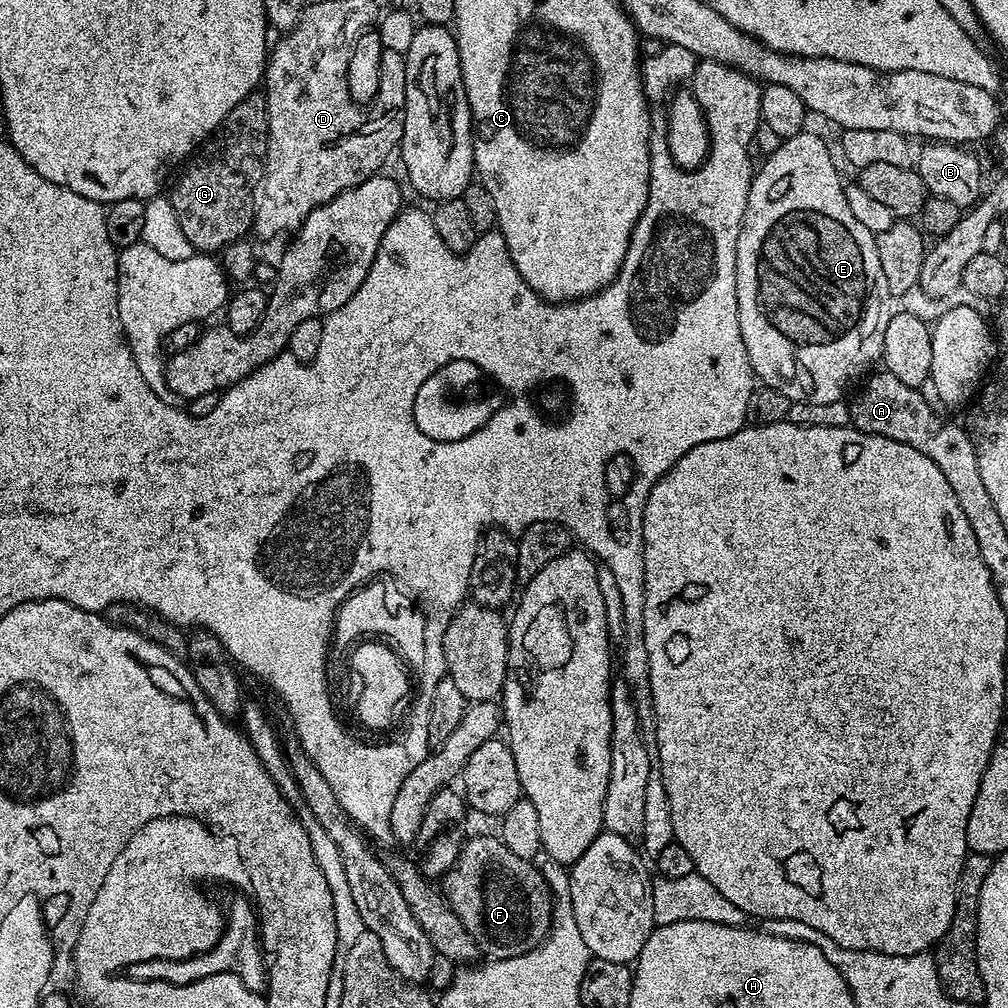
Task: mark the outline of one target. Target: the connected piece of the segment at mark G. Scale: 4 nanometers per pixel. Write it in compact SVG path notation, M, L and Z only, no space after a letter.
M263 91L251 92L217 126L215 132L196 149L194 155L183 165L184 173L176 180L170 191L178 226L190 241L190 246L200 254L216 254L228 244L245 239L252 228L254 189L264 175L264 157L268 155L268 97Z

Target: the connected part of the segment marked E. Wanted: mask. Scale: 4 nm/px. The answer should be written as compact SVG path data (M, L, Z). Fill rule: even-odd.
M805 130L796 136L781 139L780 144L768 156L764 165L755 169L752 185L748 191L748 205L744 221L738 234L736 247L736 293L738 294L738 322L742 330L742 342L746 346L748 361L752 364L752 371L760 376L767 387L786 394L786 398L793 402L806 404L821 404L841 399L844 391L855 385L869 371L872 363L881 359L886 338L886 326L890 326L890 318L894 311L893 297L888 294L886 274L882 274L882 262L878 258L876 237L866 226L858 223L850 210L845 181L840 181L840 172L832 161L832 152L828 144L820 136L815 136L811 130Z

